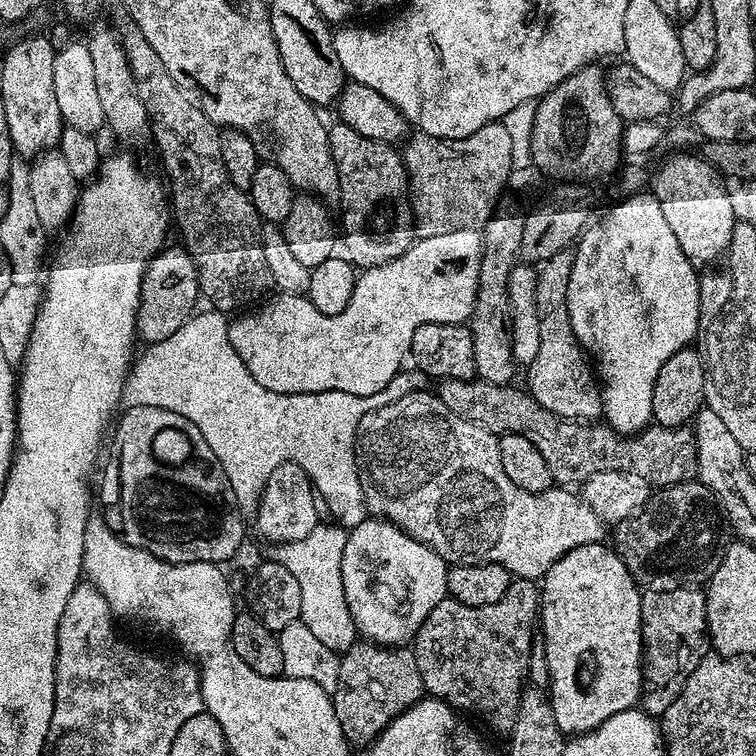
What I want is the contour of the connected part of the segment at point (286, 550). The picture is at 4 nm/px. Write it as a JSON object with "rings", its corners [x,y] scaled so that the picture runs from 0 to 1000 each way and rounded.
{"rings":[[[389,714],[382,720],[364,721],[362,739],[365,745],[378,749],[389,766],[394,769],[394,782],[399,786],[397,820],[437,860],[452,865],[466,852],[472,851],[474,837],[468,828],[468,817],[463,817],[463,807],[458,802],[458,786],[452,780],[452,746],[439,746],[439,741],[452,741],[452,730],[444,735],[418,735],[418,725],[413,725],[418,714]]]}

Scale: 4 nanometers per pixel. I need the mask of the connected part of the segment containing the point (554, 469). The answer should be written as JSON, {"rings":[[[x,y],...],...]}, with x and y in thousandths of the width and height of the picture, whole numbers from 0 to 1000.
{"rings":[[[634,500],[623,503],[581,504],[579,522],[582,529],[599,545],[618,556],[626,556],[628,561],[636,561],[643,569],[665,574],[684,571],[690,574],[700,585],[712,590],[717,606],[722,606],[722,616],[728,616],[728,627],[731,636],[741,643],[755,642],[755,635],[771,636],[775,630],[772,622],[772,571],[766,560],[755,556],[743,556],[728,542],[714,538],[692,512],[671,511],[643,505]]]}

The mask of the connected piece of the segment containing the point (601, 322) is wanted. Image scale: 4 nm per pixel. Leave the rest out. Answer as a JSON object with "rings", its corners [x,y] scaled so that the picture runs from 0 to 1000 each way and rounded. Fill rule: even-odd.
{"rings":[[[843,257],[821,263],[821,270],[815,270],[794,292],[779,295],[778,300],[767,308],[765,321],[759,328],[757,340],[757,356],[754,357],[754,378],[749,384],[749,399],[754,410],[754,431],[765,447],[769,460],[780,472],[787,491],[791,493],[791,507],[799,525],[798,554],[804,554],[803,565],[821,578],[845,574],[858,565],[862,556],[862,522],[865,521],[865,505],[870,500],[870,489],[881,484],[881,479],[892,468],[906,464],[915,448],[922,448],[926,439],[926,365],[922,356],[910,345],[902,325],[897,325],[897,315],[892,315],[892,304],[876,283],[876,272],[861,257]]]}

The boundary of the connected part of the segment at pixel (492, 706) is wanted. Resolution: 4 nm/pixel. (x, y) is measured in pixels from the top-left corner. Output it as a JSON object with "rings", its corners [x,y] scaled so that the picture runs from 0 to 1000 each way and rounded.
{"rings":[[[679,766],[677,772],[648,802],[616,802],[604,794],[590,791],[569,807],[563,823],[550,836],[550,845],[542,856],[558,892],[562,917],[573,926],[590,929],[604,943],[620,942],[631,947],[646,963],[671,971],[676,968],[683,946],[688,917],[696,909],[698,872],[702,868],[704,840],[712,831],[714,784],[710,769]]]}

